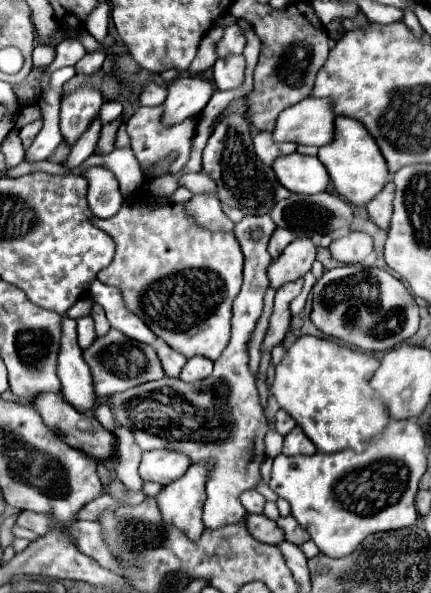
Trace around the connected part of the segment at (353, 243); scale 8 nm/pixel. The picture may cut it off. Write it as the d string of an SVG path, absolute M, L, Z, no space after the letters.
M350 232L344 238L338 238L330 244L332 256L342 264L362 262L374 248L372 238L366 232Z

